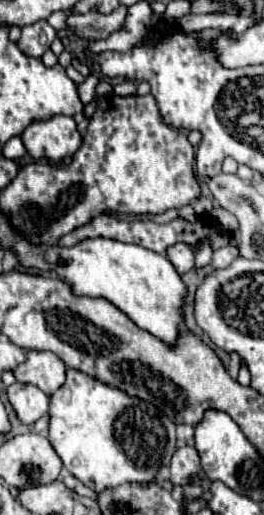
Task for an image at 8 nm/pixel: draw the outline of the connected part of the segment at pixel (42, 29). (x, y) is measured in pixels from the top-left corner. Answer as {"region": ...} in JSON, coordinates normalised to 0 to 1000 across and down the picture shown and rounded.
{"region":[[[155,39],[80,54],[80,74],[64,89],[95,109],[155,113],[186,97],[201,78],[208,78],[208,58],[178,47],[178,39]]]}

